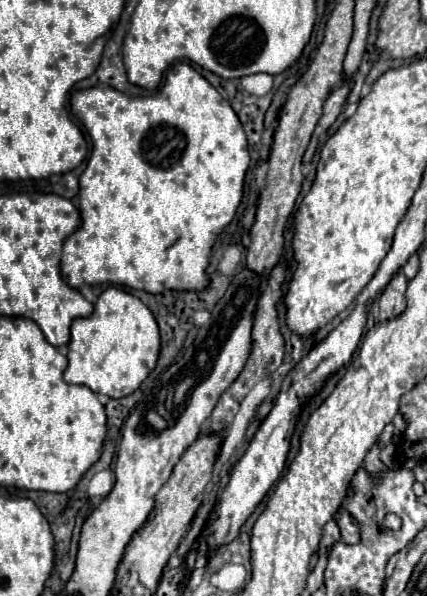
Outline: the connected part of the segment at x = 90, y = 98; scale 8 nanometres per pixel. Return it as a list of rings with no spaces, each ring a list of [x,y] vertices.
[[[181,61],[181,63],[175,63],[167,71],[165,83],[155,97],[127,97],[111,87],[105,87],[105,89],[93,87],[93,89],[85,89],[85,91],[75,91],[71,95],[71,113],[75,117],[79,117],[79,121],[85,125],[85,129],[91,137],[91,143],[93,143],[93,151],[91,151],[89,163],[87,163],[83,175],[79,177],[81,227],[71,237],[67,237],[67,241],[63,243],[63,257],[61,257],[63,281],[73,289],[79,289],[81,285],[107,283],[107,285],[119,285],[119,287],[127,287],[127,289],[147,291],[151,295],[159,295],[165,289],[195,291],[195,293],[207,289],[209,287],[207,267],[209,267],[211,249],[213,249],[215,241],[219,239],[219,235],[225,231],[225,227],[233,221],[233,217],[241,205],[245,173],[251,163],[247,135],[243,131],[239,117],[231,109],[231,105],[217,93],[217,89],[201,73],[197,73],[189,63]]]

